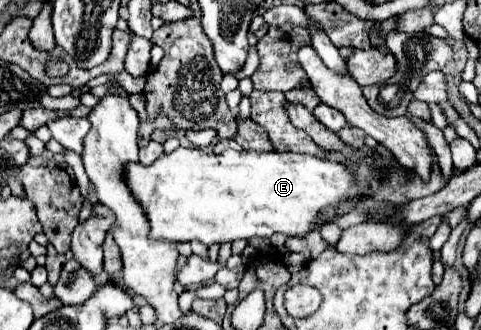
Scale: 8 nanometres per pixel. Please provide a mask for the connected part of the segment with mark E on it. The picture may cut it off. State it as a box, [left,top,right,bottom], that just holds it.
[125,148,367,246]

